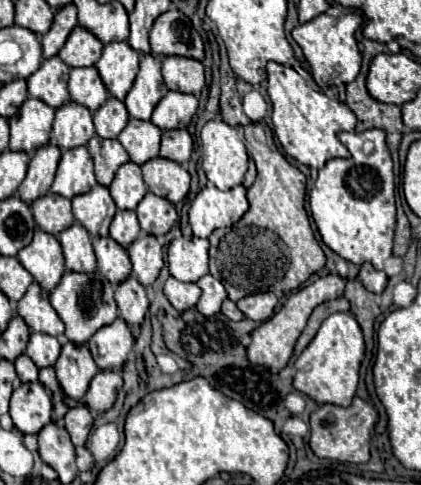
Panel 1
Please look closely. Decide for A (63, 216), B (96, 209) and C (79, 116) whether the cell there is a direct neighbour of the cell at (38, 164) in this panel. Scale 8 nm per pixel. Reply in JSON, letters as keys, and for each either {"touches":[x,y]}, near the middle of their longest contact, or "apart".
{"A":{"touches":[41,197]},"B":"apart","C":{"touches":[56,145]}}

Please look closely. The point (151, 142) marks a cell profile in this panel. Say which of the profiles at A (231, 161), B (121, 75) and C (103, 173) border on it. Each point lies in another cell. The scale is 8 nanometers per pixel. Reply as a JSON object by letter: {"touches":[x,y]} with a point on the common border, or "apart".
{"A":"apart","B":"apart","C":{"touches":[124,148]}}

